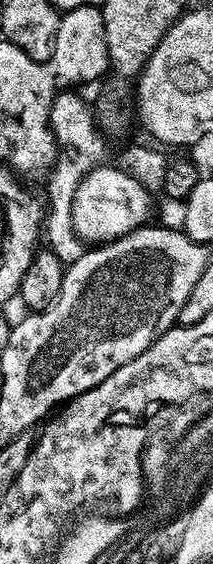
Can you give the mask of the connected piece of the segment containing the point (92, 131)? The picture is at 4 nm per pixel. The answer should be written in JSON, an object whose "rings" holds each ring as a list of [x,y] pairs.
{"rings":[[[60,91],[52,101],[52,131],[56,135],[57,146],[63,149],[58,160],[50,170],[50,178],[56,186],[46,197],[46,220],[42,225],[42,233],[46,238],[47,248],[58,255],[58,259],[71,263],[81,257],[86,248],[85,242],[72,230],[72,196],[78,183],[97,163],[103,162],[105,138],[94,122],[94,109],[91,109],[76,91]]]}

